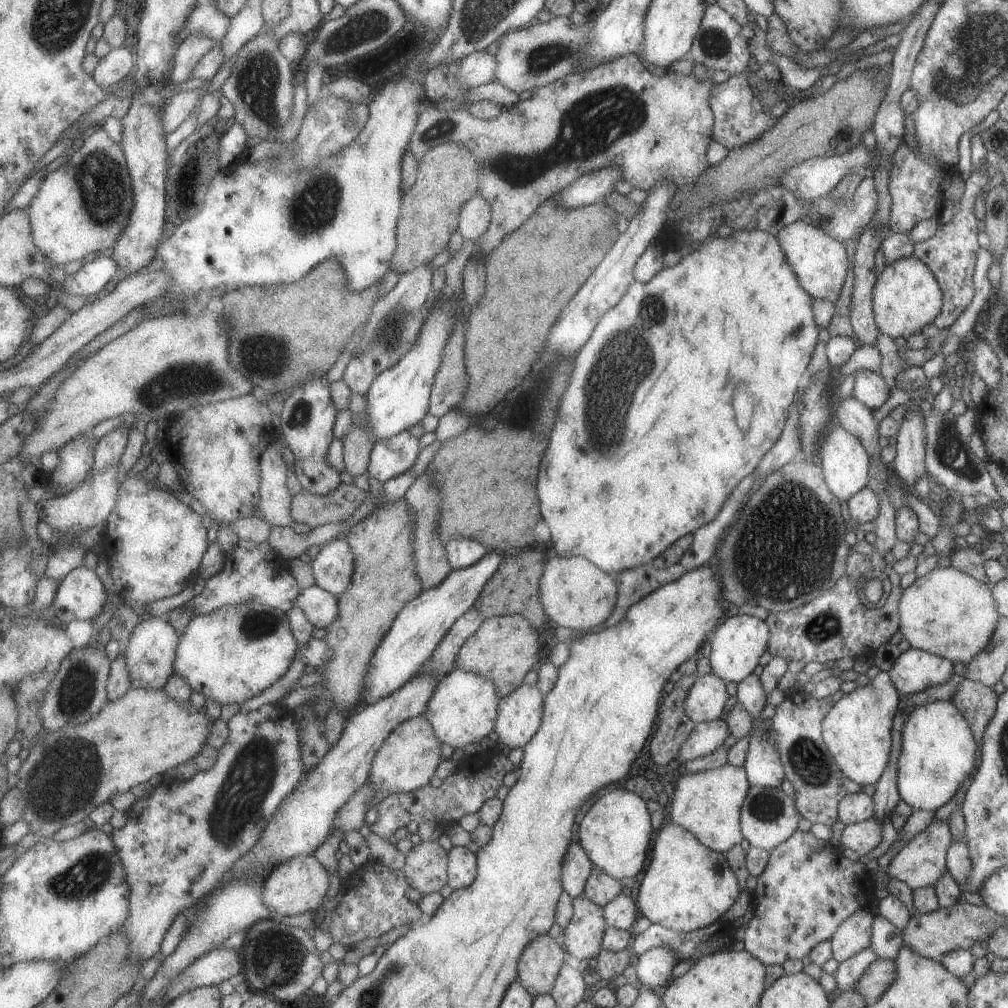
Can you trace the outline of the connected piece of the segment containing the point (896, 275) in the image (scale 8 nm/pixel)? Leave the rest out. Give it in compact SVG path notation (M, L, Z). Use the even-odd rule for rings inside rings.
M900 258L887 264L880 272L873 288L873 312L878 330L893 339L908 338L912 334L922 332L936 320L943 305L943 294L932 271L918 259Z

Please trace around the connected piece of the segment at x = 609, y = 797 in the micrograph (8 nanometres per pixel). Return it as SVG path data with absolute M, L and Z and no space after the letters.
M614 788L600 796L580 822L579 837L588 858L606 874L622 880L633 878L646 862L646 850L652 840L652 824L646 801L639 794Z

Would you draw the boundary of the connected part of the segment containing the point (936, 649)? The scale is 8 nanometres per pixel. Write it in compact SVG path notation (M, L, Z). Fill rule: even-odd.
M937 566L925 576L917 577L912 586L902 589L898 610L900 610L899 630L912 647L947 658L954 664L960 662L965 665L970 664L990 644L1000 618L991 586L954 567Z

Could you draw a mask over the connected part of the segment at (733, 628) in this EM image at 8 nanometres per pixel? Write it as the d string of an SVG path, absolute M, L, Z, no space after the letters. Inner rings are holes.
M736 615L726 618L714 632L709 657L711 668L716 676L732 682L742 682L758 666L762 654L768 648L770 632L766 621L751 615Z

